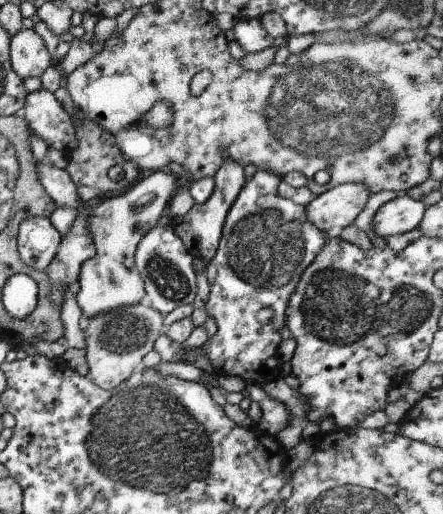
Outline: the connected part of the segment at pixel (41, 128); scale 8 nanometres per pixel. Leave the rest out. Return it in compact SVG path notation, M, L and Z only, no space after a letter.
M46 89L26 94L21 115L31 133L43 139L47 147L65 152L74 143L74 127L61 104Z

